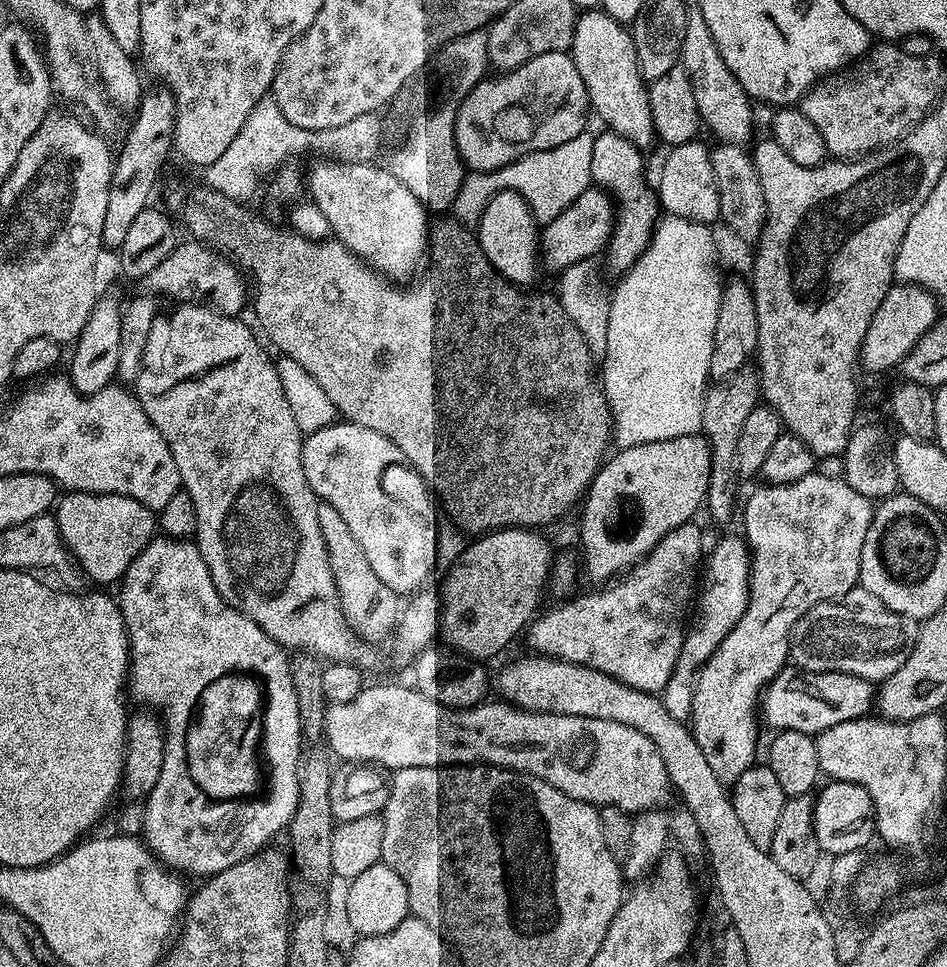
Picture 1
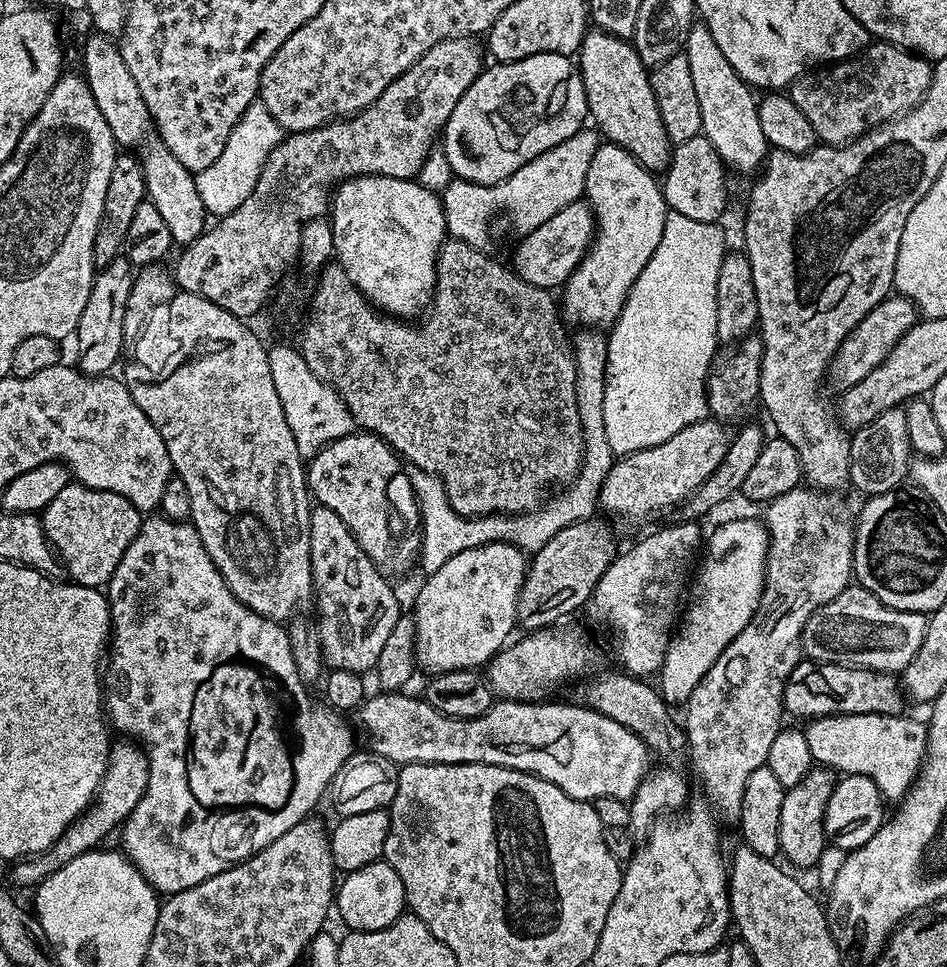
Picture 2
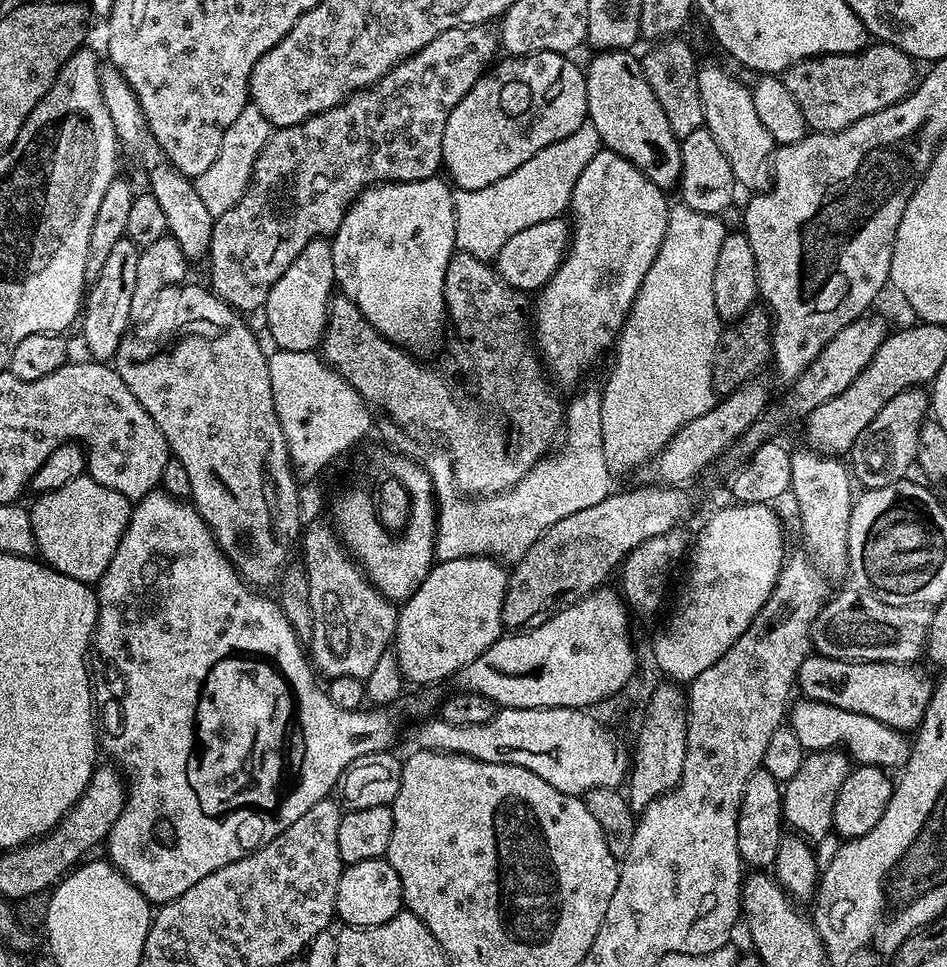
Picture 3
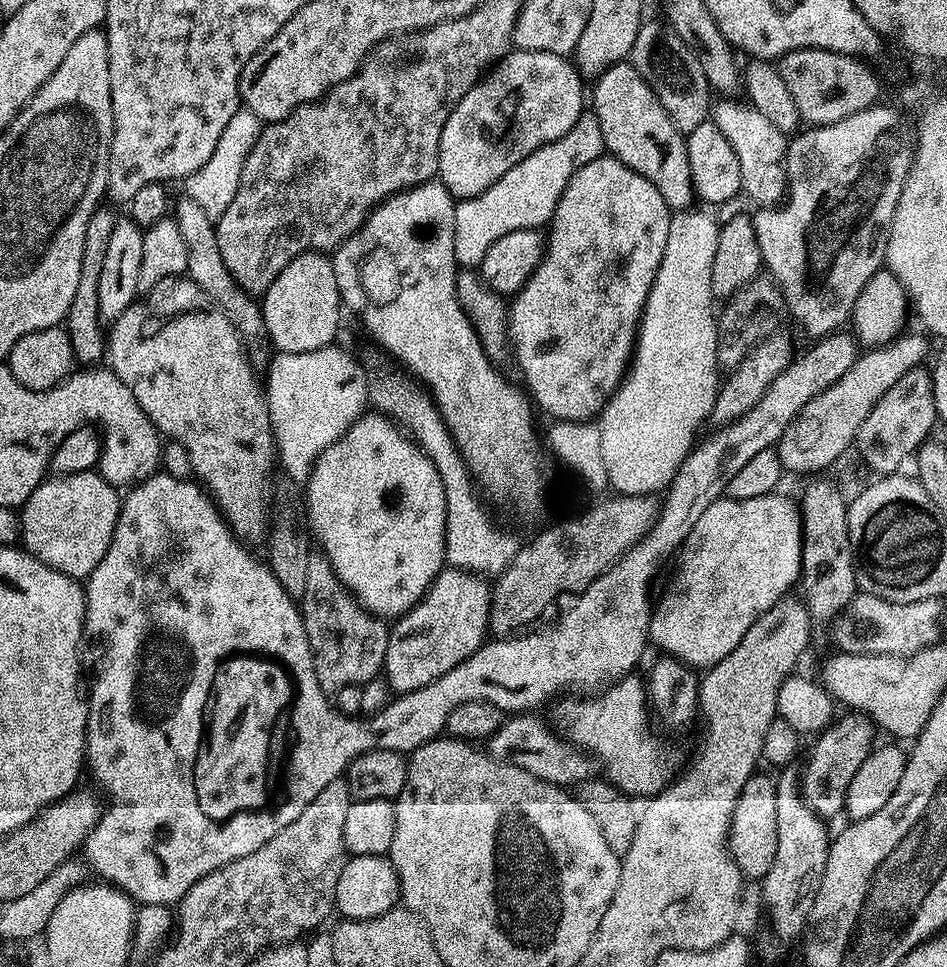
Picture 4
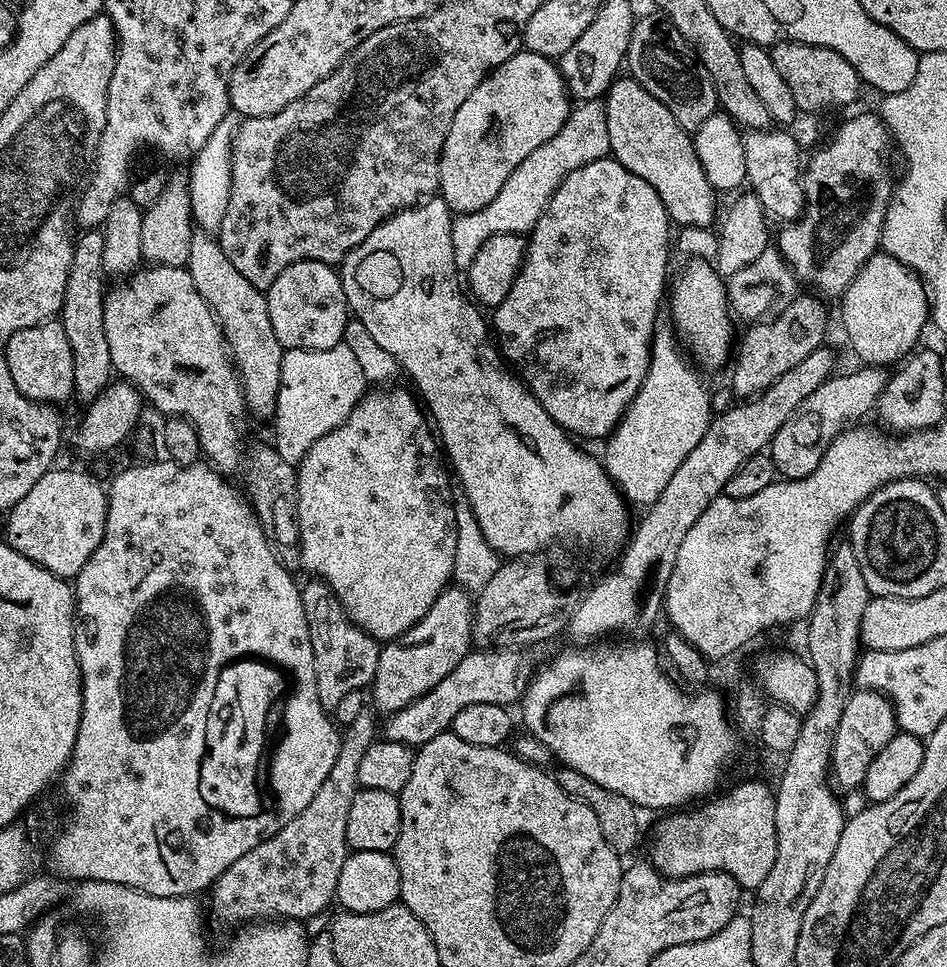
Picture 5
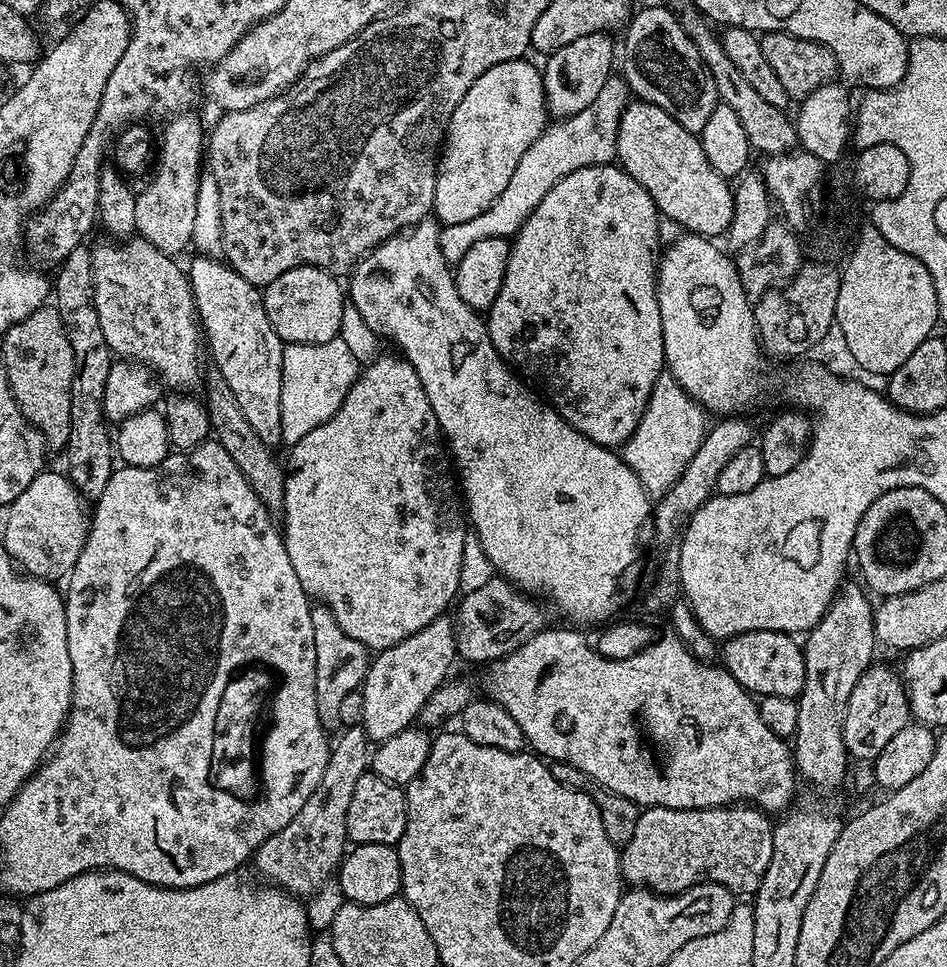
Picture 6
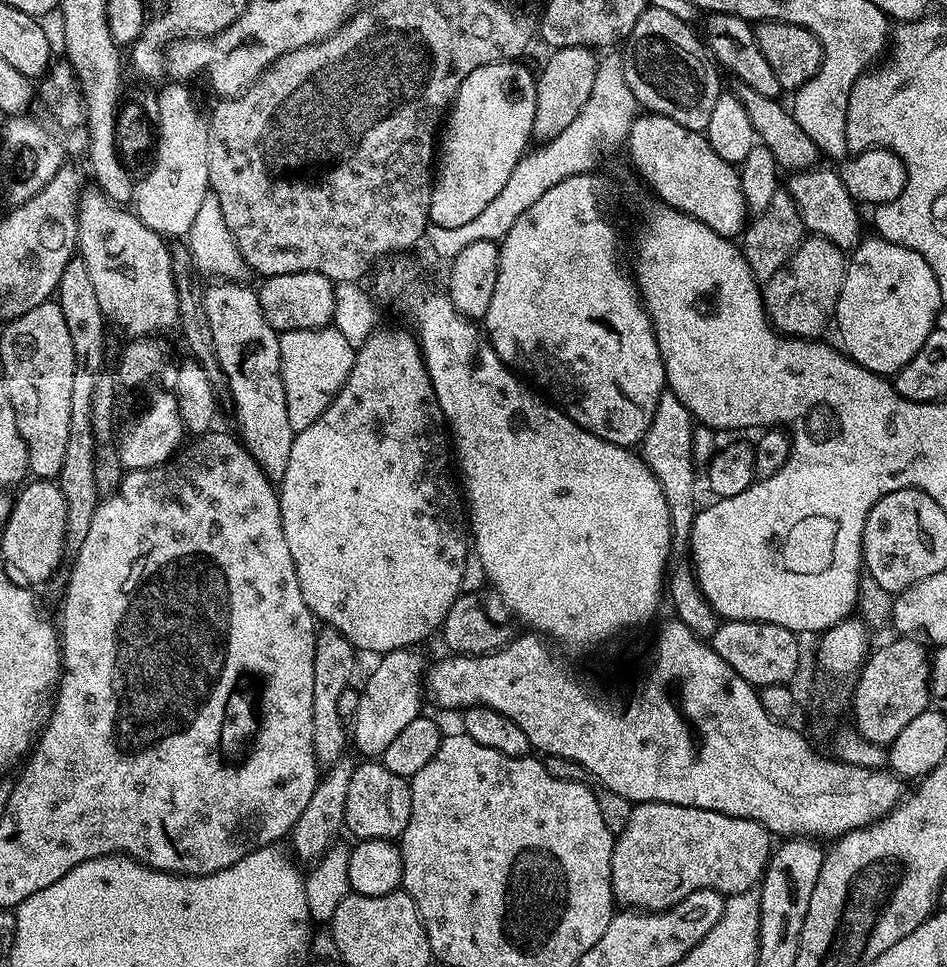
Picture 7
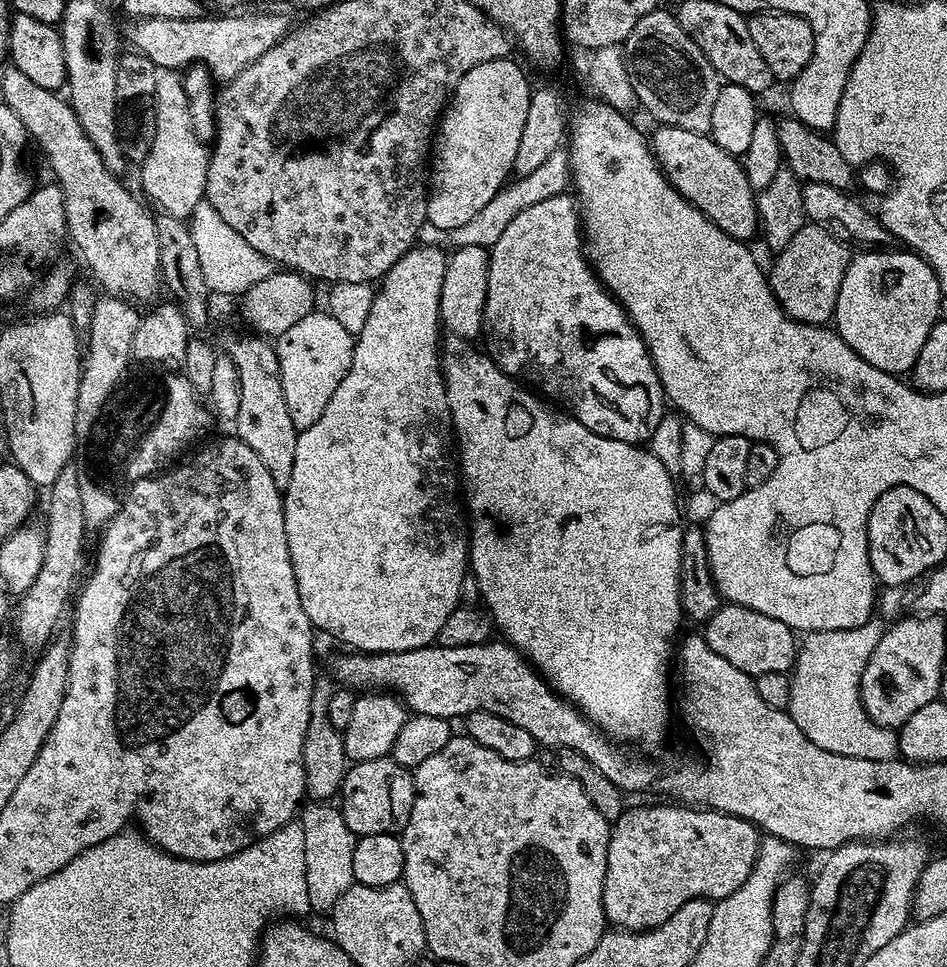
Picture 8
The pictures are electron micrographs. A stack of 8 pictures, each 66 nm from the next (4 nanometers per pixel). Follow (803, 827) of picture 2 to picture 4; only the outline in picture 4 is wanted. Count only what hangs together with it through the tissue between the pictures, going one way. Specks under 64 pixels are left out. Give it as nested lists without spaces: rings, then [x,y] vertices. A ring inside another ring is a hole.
[[[864,714],[844,715],[848,716],[842,717],[841,720],[839,717],[815,737],[816,745],[813,746],[812,753],[804,764],[804,772],[802,771],[800,776],[800,794],[804,798],[804,804],[821,818],[841,815],[844,812],[844,799],[850,786],[850,778],[854,778],[858,766],[866,762],[874,747],[872,720]]]

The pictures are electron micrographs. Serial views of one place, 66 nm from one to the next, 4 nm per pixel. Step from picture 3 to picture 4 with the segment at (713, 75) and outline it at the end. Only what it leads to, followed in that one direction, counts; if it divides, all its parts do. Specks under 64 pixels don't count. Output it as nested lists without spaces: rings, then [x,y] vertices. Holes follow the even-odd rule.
[[[720,98],[710,109],[710,119],[722,130],[726,142],[734,149],[734,158],[742,169],[742,192],[760,208],[779,205],[786,196],[784,156],[788,152],[789,137],[778,126],[774,126],[758,110],[747,102],[736,98]]]

